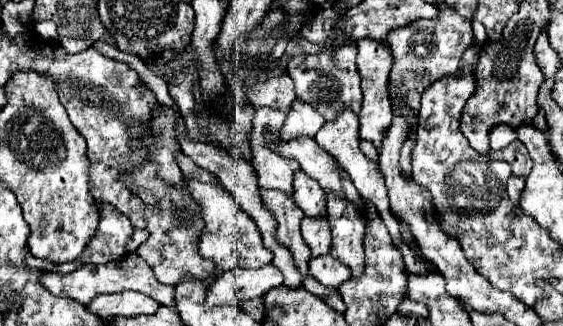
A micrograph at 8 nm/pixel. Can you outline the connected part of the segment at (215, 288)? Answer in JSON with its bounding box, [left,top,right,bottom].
[205,265,283,305]

